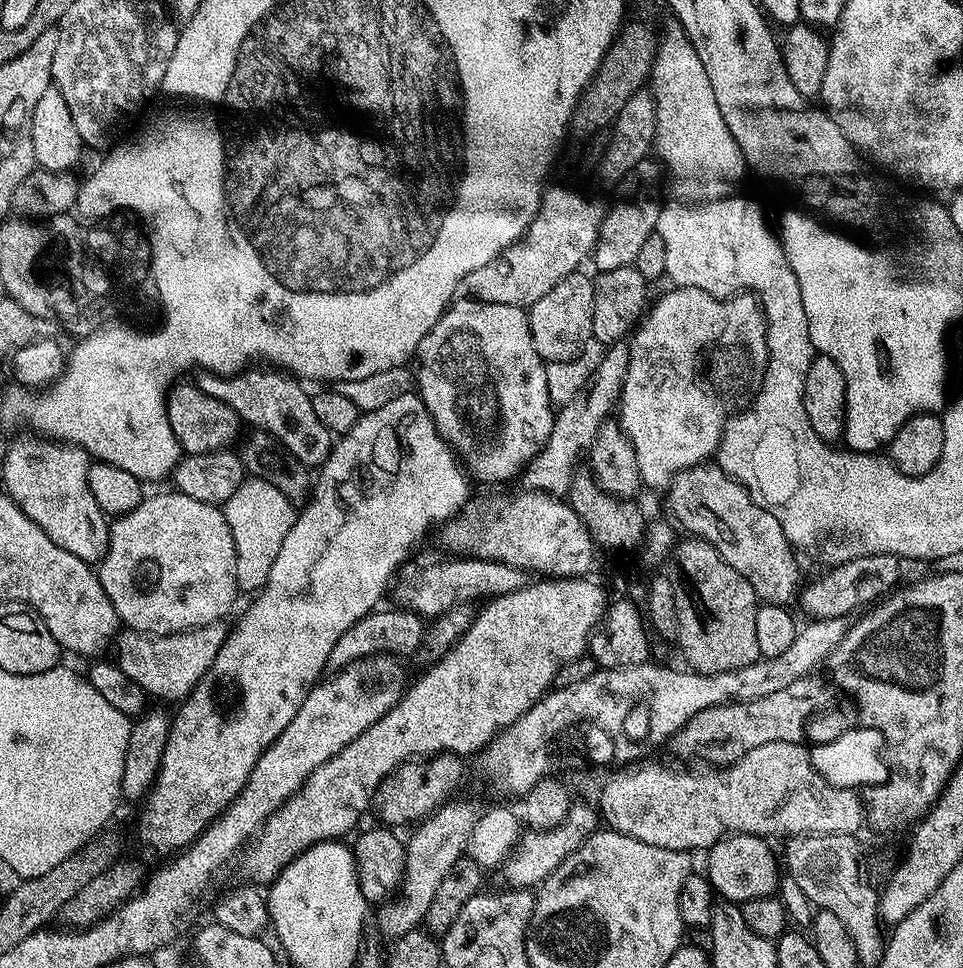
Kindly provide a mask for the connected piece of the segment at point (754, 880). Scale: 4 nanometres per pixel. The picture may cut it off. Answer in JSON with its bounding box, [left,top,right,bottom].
[706,834,782,902]

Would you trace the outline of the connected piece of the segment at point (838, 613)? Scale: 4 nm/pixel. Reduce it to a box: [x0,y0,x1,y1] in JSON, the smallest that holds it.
[802,555,901,620]

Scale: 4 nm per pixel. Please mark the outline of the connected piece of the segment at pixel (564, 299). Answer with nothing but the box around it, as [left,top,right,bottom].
[527,270,594,362]

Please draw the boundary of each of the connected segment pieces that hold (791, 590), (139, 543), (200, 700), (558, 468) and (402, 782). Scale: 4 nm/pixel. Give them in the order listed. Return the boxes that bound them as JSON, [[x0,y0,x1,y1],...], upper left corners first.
[[668,462,802,606],[98,490,238,636],[140,391,469,852],[522,342,629,497],[372,754,465,826]]

